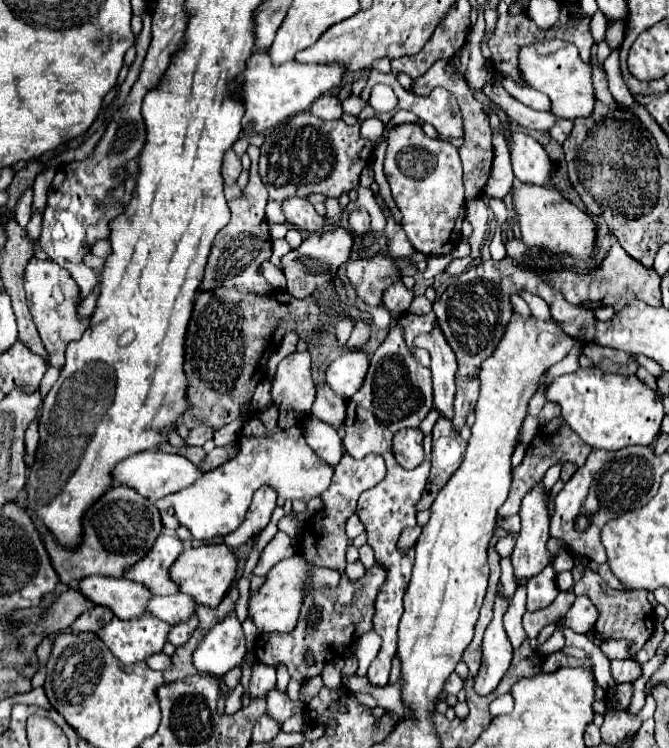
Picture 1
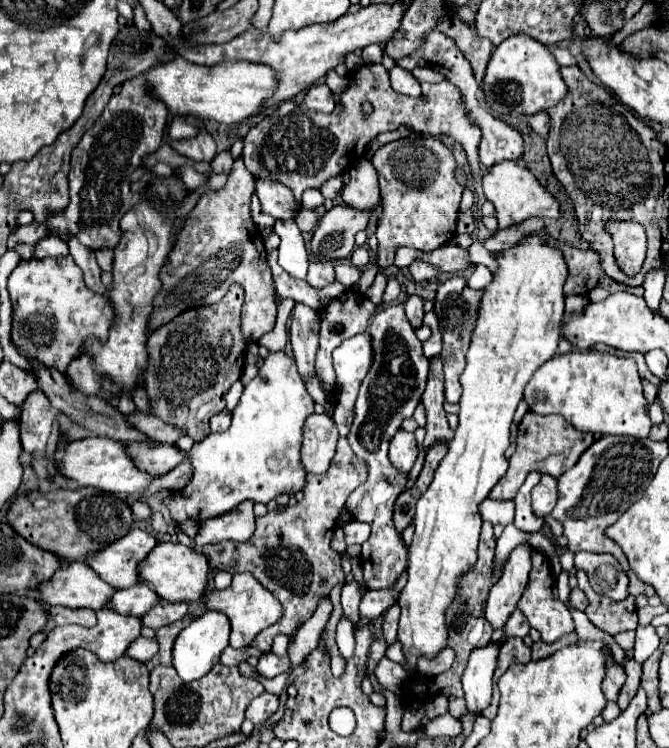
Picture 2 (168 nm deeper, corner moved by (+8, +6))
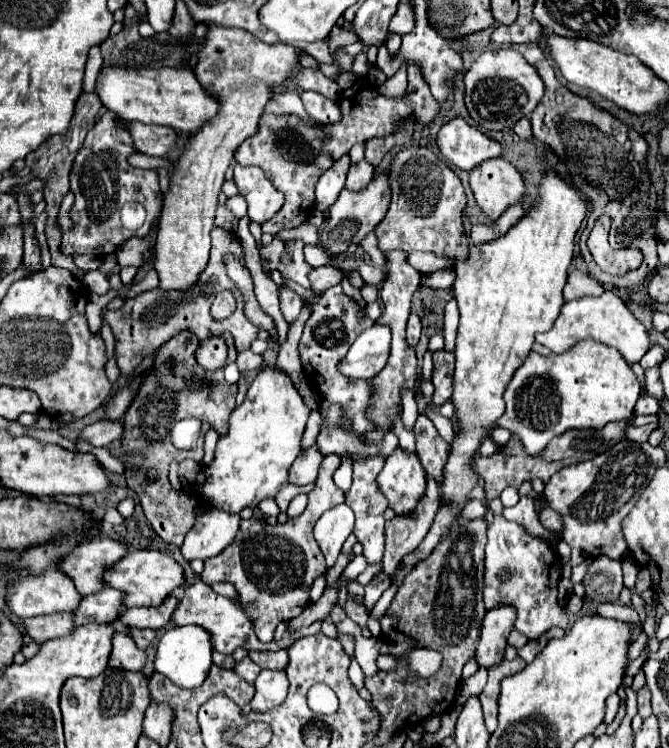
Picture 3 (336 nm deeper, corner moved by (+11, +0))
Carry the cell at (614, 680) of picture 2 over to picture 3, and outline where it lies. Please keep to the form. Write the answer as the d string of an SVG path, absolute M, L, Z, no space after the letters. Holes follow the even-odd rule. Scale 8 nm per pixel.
M613 694L613 696L609 696L607 706L605 706L605 724L611 724L613 722L613 718L617 714L617 708L619 708L619 696Z

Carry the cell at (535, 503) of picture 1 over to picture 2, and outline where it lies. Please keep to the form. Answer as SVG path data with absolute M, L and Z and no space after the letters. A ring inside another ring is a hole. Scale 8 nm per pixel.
M522 544L516 550L512 550L512 554L504 566L502 578L490 590L484 618L490 622L490 626L494 630L504 628L506 620L516 610L518 600L522 598L524 586L528 584L528 570L532 568L530 560L528 560L530 552L532 550L528 544Z

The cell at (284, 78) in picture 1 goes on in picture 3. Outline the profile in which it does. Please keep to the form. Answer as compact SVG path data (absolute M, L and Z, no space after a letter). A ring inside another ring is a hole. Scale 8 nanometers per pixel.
M105 68L103 76L97 80L95 92L99 94L103 106L117 112L125 120L171 126L187 134L199 132L213 116L217 116L219 110L217 96L201 88L189 68Z

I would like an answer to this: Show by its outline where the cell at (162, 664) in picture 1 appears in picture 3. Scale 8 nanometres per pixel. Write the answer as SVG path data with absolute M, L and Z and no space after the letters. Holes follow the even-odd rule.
M119 632L113 636L113 650L111 650L109 666L121 668L121 670L141 670L145 662L147 662L145 650L137 648L131 636L125 636Z

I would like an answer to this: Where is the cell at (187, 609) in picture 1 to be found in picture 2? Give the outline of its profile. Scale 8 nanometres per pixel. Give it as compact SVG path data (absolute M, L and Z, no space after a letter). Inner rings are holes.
M136 584L136 586L130 586L130 588L118 588L112 594L108 606L118 614L142 616L156 602L158 602L158 598L156 598L154 590L150 590L146 584Z

